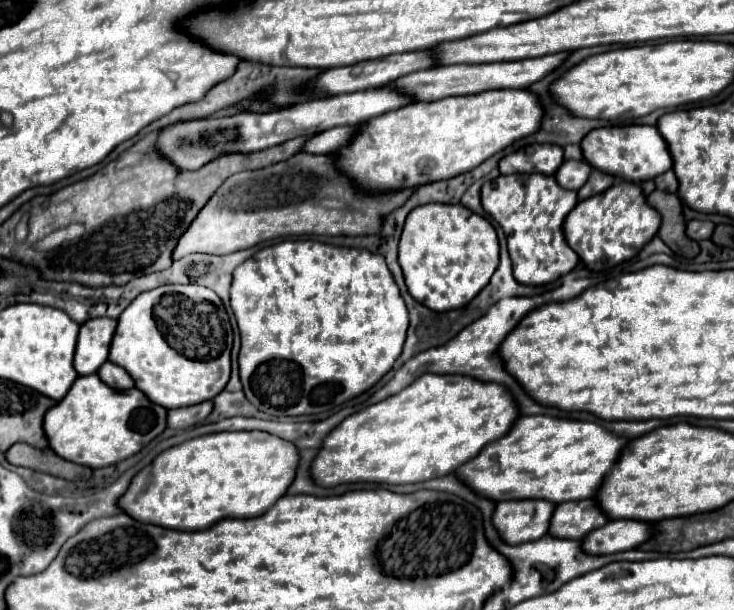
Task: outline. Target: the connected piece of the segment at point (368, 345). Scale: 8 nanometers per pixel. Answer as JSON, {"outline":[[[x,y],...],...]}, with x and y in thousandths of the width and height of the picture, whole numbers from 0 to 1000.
{"outline":[[[387,393],[351,410],[322,439],[313,502],[330,554],[324,593],[332,646],[368,682],[436,679],[499,643],[534,603],[556,541],[556,508],[523,420],[431,393]]]}

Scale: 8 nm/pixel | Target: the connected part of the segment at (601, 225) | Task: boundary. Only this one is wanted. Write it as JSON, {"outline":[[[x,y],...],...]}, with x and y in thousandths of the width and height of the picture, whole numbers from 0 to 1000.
{"outline":[[[842,298],[820,318],[790,328],[768,361],[768,384],[779,410],[804,443],[826,443],[864,423],[896,384],[899,351],[880,331],[864,298]]]}

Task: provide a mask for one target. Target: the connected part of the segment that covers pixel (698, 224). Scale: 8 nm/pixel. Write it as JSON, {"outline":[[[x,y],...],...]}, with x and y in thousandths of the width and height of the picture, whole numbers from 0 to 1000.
{"outline":[[[940,361],[935,370],[935,380],[943,393],[967,393],[973,380],[973,367],[965,361]]]}

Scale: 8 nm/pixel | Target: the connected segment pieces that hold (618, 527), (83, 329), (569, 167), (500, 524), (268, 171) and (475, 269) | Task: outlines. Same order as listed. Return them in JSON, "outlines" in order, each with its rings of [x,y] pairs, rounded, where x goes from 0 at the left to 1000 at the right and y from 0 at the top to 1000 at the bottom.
{"outlines":[[[[864,852],[828,856],[820,866],[801,872],[793,882],[790,898],[801,908],[834,908],[834,905],[861,902],[872,895],[877,885],[883,885],[883,866],[888,866],[888,859]]],[[[153,521],[120,525],[109,534],[104,580],[101,580],[101,603],[109,616],[131,613],[136,597],[147,590],[147,570],[155,541],[158,541],[158,525]]],[[[771,262],[757,282],[757,295],[766,308],[774,311],[790,311],[796,305],[796,295],[801,295],[807,282],[807,272],[796,262]]],[[[741,820],[681,823],[673,833],[670,859],[689,892],[703,895],[741,879],[752,839],[755,826],[741,826]]],[[[401,252],[395,262],[357,279],[338,279],[313,289],[267,351],[267,361],[245,387],[234,426],[256,416],[294,416],[343,407],[354,397],[381,387],[493,387],[515,384],[520,357],[548,338],[564,311],[531,318],[490,318],[471,289],[466,289],[452,256]]],[[[578,334],[564,341],[545,390],[545,436],[564,492],[591,511],[632,505],[678,439],[678,387],[673,370],[629,334]]]]}

